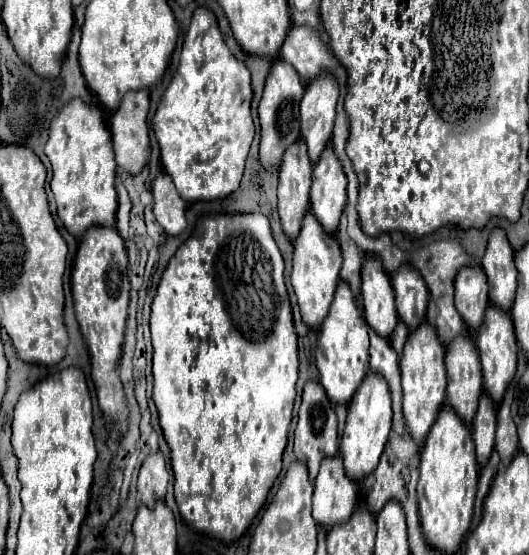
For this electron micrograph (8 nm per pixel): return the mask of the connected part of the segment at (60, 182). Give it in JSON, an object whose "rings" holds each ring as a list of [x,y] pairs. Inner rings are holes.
{"rings":[[[82,99],[66,103],[50,123],[48,143],[44,147],[52,165],[52,193],[58,207],[58,217],[64,227],[80,237],[90,225],[114,227],[116,223],[116,161],[112,137],[104,123],[102,109],[88,105]]]}

